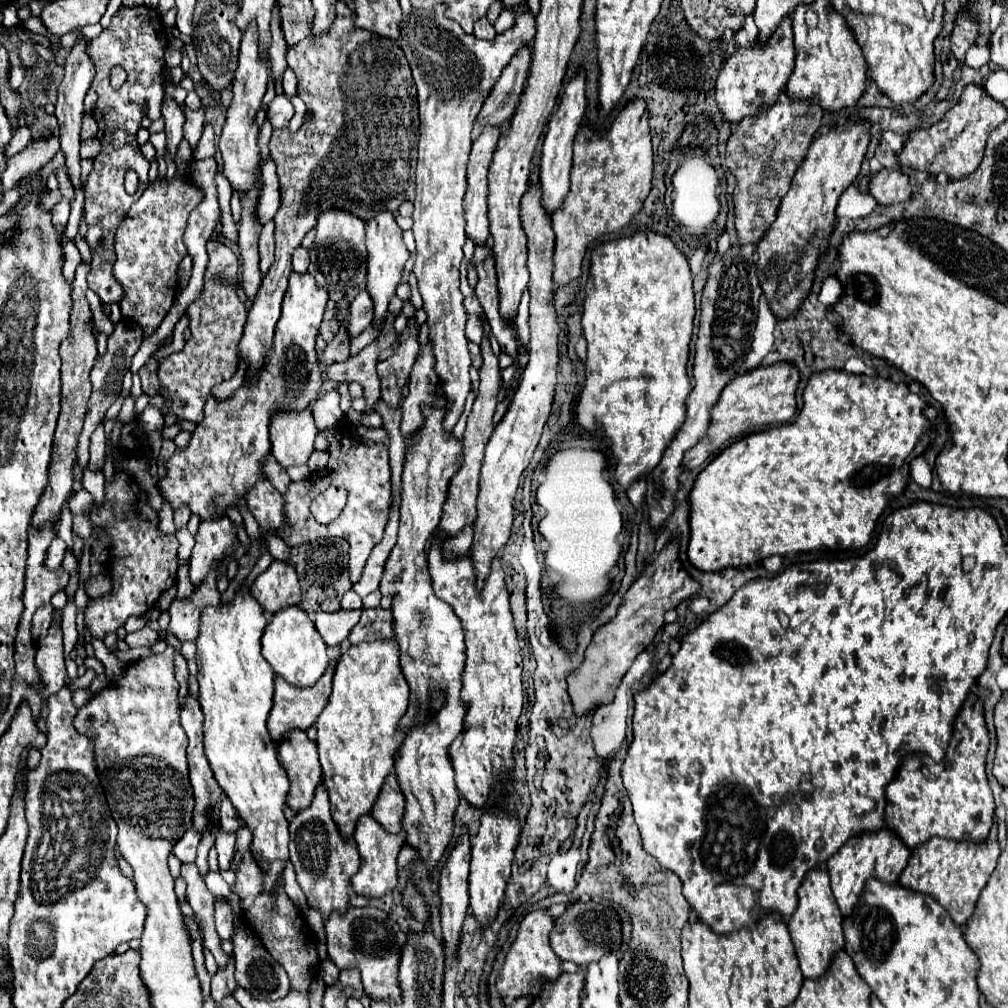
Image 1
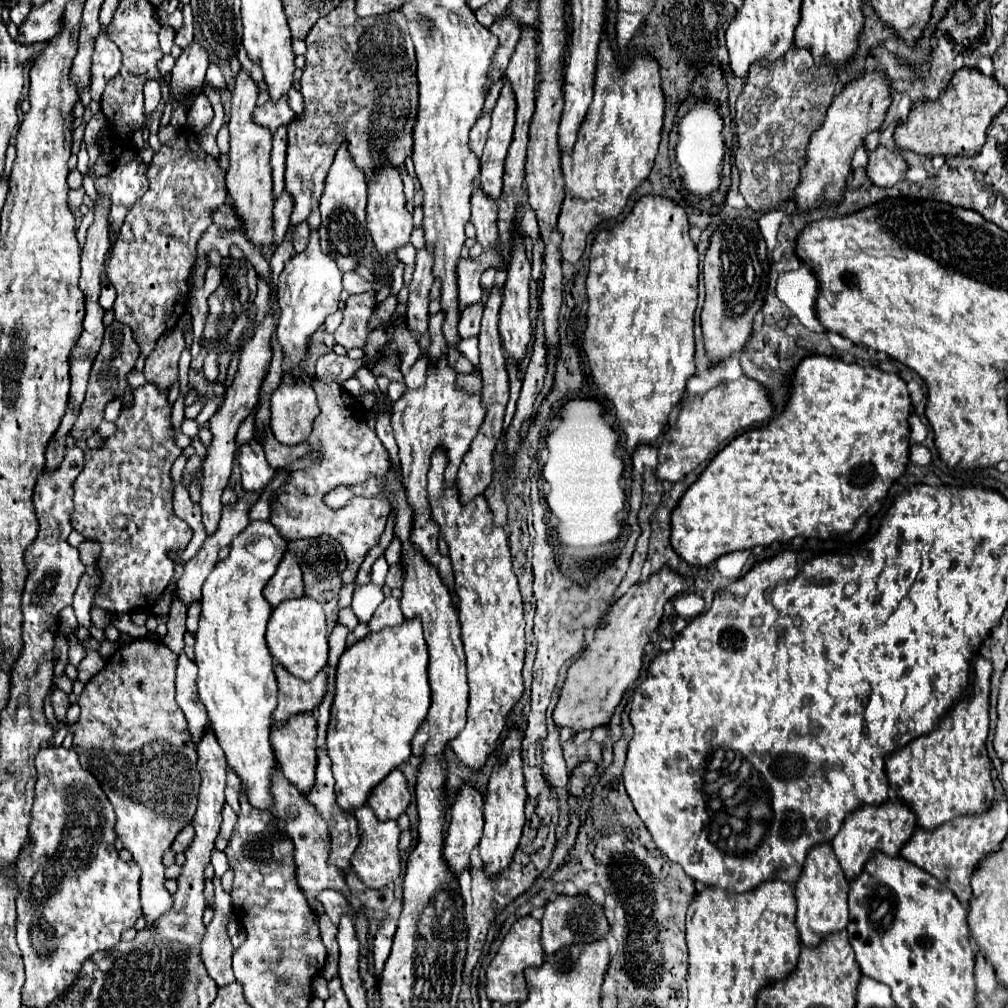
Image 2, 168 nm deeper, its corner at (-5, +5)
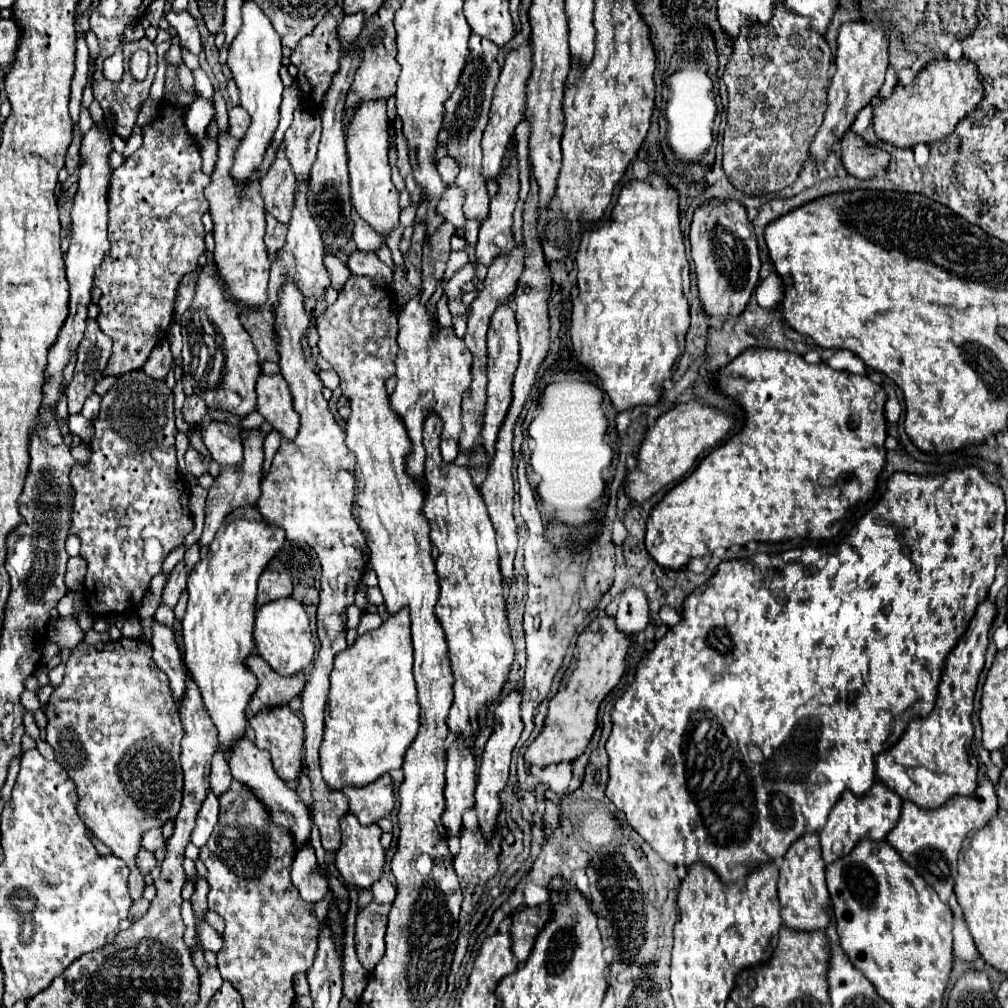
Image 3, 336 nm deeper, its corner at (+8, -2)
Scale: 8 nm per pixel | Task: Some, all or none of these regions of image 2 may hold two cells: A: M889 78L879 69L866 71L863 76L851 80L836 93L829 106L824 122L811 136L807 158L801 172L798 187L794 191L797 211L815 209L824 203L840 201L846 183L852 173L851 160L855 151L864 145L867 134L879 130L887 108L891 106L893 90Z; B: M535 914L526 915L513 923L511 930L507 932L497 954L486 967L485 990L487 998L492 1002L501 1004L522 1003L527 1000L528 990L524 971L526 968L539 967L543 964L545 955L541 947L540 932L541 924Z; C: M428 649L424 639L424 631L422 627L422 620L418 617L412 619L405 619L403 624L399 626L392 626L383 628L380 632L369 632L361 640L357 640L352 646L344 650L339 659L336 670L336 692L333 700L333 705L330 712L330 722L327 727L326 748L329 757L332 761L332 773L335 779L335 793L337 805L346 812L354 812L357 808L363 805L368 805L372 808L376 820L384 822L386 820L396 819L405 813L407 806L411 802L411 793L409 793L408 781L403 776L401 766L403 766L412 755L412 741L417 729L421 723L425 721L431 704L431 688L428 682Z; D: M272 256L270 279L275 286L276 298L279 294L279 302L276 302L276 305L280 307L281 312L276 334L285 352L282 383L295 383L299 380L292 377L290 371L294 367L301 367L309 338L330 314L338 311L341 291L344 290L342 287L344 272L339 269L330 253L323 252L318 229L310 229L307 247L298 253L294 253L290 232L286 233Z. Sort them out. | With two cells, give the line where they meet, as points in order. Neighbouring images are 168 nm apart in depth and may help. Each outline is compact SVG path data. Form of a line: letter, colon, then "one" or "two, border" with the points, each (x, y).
A: one
B: one
C: two, border (400, 767), (395, 767), (370, 792), (366, 797), (366, 804)
D: two, border (294, 253), (283, 265), (275, 286)

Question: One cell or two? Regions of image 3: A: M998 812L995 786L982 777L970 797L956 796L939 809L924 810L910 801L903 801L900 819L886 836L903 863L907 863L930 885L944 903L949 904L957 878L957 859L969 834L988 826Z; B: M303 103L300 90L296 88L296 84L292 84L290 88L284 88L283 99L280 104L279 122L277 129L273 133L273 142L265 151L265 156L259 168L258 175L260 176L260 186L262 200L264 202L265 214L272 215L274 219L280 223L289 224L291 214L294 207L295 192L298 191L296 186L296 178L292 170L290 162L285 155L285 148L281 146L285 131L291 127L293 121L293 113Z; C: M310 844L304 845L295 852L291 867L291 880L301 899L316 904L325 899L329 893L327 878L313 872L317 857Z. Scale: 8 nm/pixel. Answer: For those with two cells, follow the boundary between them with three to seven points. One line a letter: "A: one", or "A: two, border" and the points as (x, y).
A: one
B: two, border (281, 146), (276, 151), (266, 173), (260, 177)
C: one

